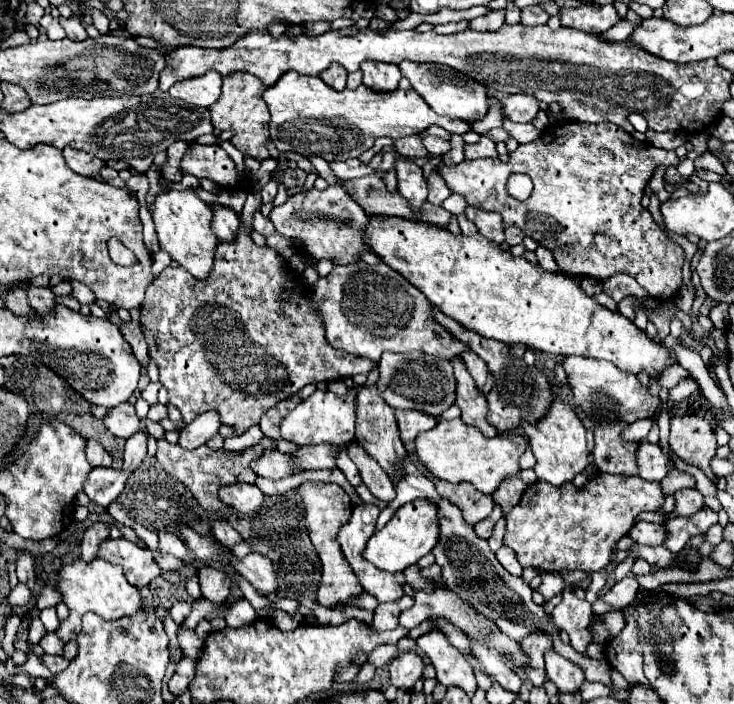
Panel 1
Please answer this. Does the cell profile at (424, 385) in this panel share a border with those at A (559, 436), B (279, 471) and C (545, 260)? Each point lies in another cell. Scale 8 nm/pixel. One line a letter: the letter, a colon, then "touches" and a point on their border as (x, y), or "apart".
A: apart
B: apart
C: apart

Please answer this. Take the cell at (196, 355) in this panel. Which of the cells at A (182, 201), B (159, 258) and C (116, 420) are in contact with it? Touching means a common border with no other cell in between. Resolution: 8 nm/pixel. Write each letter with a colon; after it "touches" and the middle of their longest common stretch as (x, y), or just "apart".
A: touches (211, 272)
B: touches (162, 270)
C: apart

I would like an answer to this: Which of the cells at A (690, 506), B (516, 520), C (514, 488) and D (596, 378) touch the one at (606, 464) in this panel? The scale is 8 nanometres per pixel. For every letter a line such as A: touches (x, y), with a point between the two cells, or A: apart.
A: apart
B: touches (617, 474)
C: apart
D: touches (611, 423)

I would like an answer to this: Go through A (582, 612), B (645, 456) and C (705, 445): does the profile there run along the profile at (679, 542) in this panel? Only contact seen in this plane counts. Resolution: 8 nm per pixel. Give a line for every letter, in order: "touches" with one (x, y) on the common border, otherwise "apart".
A: apart
B: apart
C: apart

